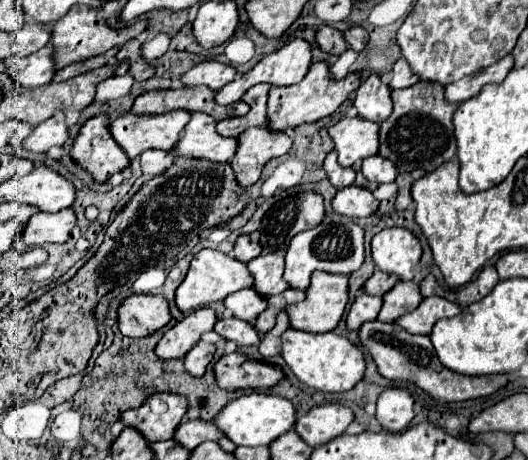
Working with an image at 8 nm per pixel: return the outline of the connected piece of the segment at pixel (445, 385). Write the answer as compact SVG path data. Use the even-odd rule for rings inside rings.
M381 321L363 323L359 329L359 339L363 347L373 355L373 361L377 363L377 369L383 377L391 381L397 381L397 379L413 381L437 401L467 401L467 399L487 397L509 383L507 375L467 377L443 367L427 335L411 335L405 329L401 329L397 323L381 323Z

